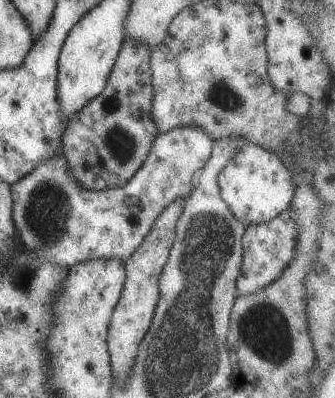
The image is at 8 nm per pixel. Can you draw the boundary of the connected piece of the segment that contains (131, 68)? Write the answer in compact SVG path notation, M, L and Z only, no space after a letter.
M124 41L99 95L69 117L61 136L70 176L84 189L103 191L123 187L143 163L158 134L149 115L153 89L149 47L141 41Z

